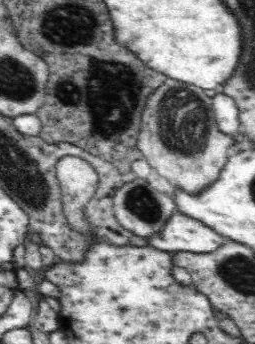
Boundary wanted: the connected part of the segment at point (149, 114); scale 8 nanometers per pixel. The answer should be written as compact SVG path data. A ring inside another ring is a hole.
M167 78L148 99L138 131L138 151L171 186L189 195L201 195L212 183L217 183L237 137L223 134L217 128L212 98L197 86Z

